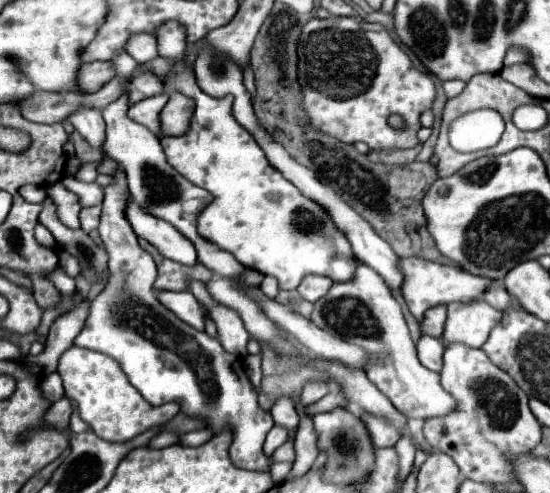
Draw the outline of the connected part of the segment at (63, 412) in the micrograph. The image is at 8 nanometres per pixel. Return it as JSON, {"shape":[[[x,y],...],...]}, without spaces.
{"shape":[[[62,398],[62,400],[58,400],[58,402],[54,402],[48,410],[46,410],[46,414],[44,414],[44,418],[54,426],[54,428],[58,428],[58,430],[66,430],[66,426],[68,426],[68,416],[70,416],[70,402],[68,402],[68,398]]]}

